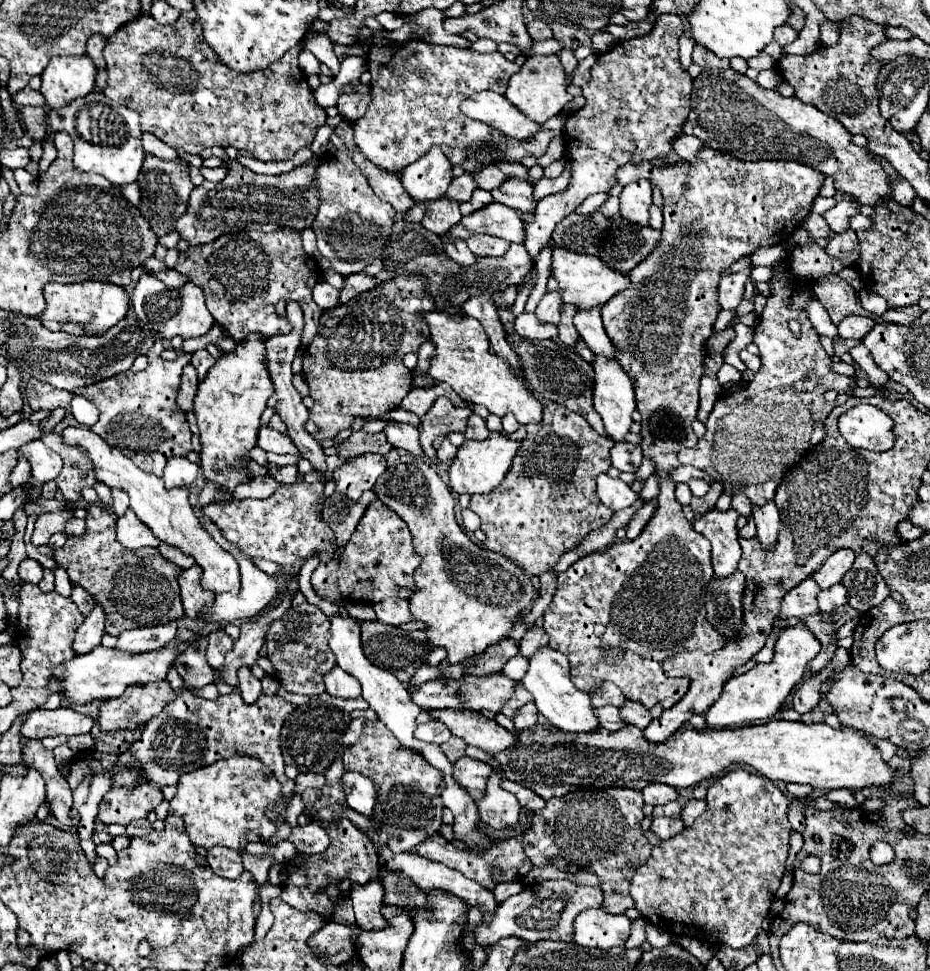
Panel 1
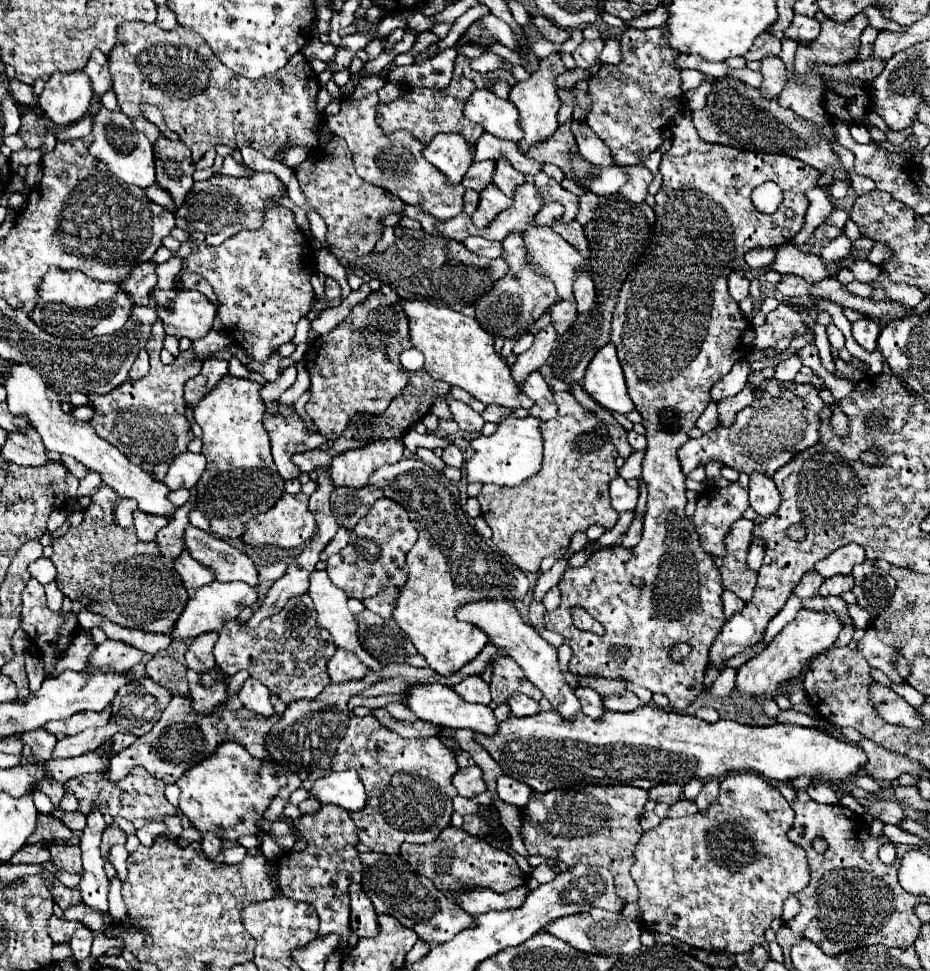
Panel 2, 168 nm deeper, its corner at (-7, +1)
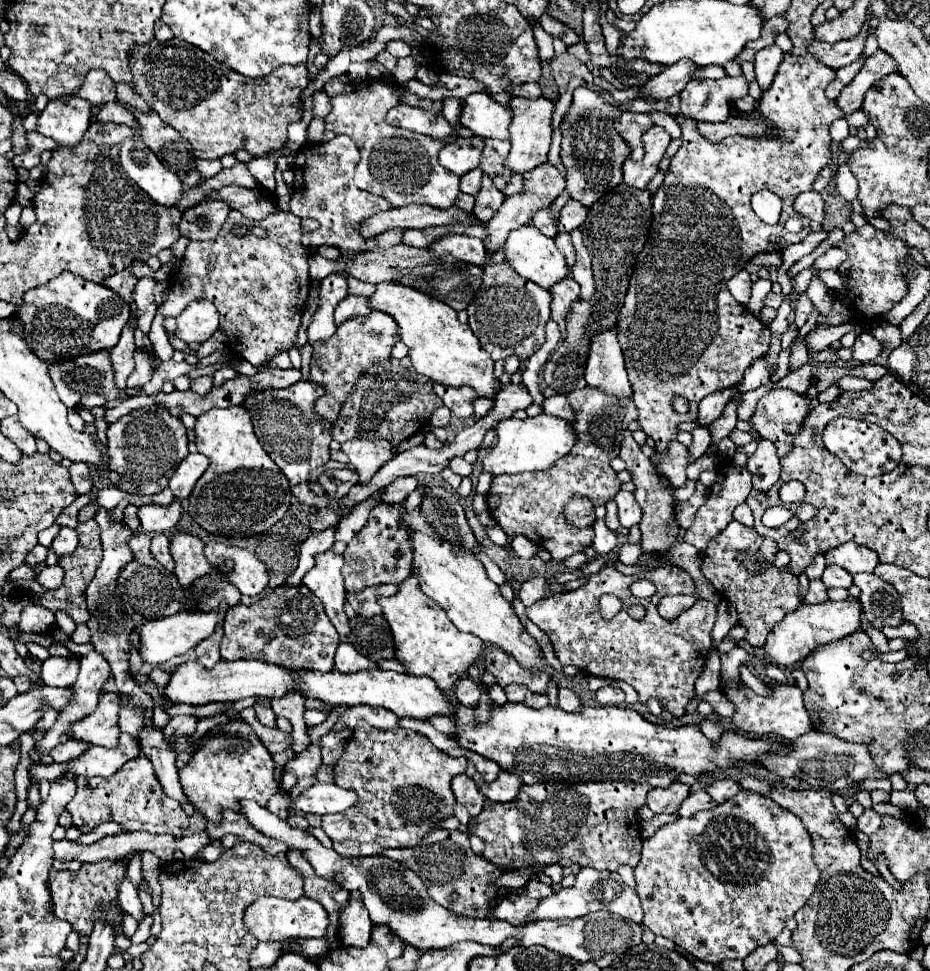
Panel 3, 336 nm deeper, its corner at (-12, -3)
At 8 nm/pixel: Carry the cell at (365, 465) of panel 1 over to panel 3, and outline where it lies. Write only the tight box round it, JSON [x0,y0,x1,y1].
[341,440,395,484]

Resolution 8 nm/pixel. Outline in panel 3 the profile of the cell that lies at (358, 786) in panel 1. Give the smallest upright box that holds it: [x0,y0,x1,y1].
[295,782,357,814]

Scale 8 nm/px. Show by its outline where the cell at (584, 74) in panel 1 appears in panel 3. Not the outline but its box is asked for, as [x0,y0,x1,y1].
[551,54,593,94]

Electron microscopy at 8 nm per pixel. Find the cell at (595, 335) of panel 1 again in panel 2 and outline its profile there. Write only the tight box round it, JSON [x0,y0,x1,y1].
[574,270,596,312]

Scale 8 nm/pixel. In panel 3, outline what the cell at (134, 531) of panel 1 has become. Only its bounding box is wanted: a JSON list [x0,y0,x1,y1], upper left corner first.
[139,500,181,534]

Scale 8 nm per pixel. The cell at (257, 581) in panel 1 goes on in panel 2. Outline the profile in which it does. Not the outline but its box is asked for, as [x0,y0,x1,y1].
[170,582,258,640]

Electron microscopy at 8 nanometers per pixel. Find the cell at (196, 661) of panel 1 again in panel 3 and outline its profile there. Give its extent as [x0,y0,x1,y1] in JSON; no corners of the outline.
[195,626,223,668]

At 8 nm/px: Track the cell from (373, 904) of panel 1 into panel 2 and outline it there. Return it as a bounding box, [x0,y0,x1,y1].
[350,884,378,938]

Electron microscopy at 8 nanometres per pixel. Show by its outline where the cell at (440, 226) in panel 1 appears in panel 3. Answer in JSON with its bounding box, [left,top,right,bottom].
[325,82,459,210]

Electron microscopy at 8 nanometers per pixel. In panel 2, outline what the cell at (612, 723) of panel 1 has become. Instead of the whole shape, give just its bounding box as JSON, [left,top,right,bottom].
[574,688,604,718]

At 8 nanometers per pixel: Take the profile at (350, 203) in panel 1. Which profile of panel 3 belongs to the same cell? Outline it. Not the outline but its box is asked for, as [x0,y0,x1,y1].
[291,136,393,260]

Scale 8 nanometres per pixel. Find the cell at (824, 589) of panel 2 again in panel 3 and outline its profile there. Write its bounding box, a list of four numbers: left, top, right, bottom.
[821,566,853,590]

